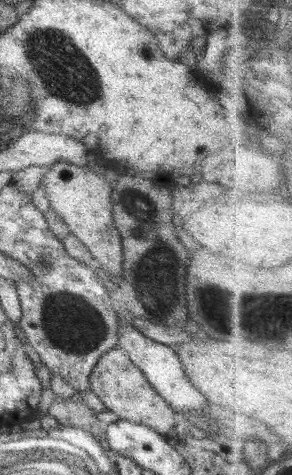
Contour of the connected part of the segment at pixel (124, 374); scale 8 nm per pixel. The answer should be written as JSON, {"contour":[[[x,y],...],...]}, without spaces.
{"contour":[[[119,346],[104,353],[92,369],[89,377],[91,390],[122,420],[145,424],[165,435],[174,428],[173,408],[152,388],[145,374],[130,360],[128,353]]]}

